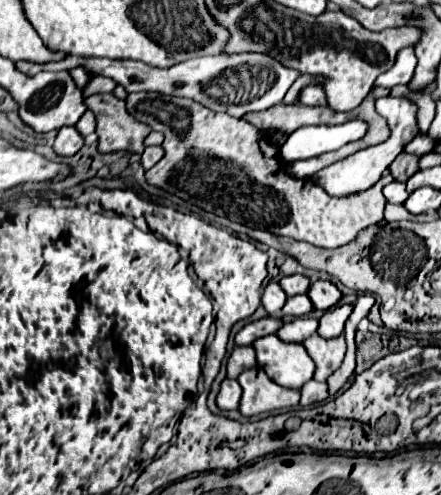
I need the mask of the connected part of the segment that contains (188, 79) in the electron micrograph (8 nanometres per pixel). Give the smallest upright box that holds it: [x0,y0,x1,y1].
[16,52,298,118]

